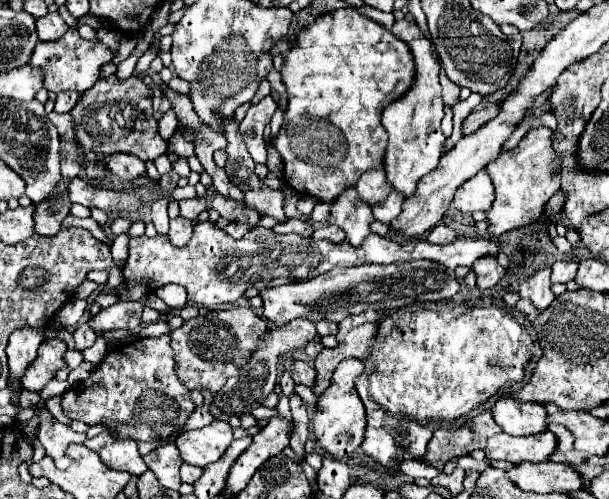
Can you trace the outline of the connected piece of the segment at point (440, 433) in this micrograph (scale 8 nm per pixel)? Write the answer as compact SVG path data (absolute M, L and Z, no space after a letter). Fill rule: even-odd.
M484 412L484 414L468 420L458 430L444 430L444 428L436 430L432 440L428 442L426 454L420 460L424 464L430 464L430 466L442 470L444 464L450 460L466 456L478 448L484 450L486 440L498 432L502 432L502 428L498 428L498 424L494 422L492 412Z

